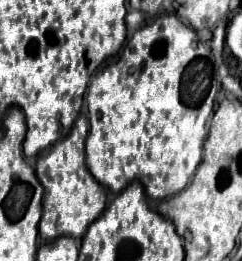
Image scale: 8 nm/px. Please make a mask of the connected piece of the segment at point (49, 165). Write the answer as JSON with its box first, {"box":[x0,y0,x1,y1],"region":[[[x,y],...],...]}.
{"box":[35,112,107,240],"region":[[[81,112],[75,120],[67,138],[57,140],[51,148],[37,156],[35,172],[45,190],[43,194],[43,216],[39,222],[39,234],[43,240],[53,240],[57,236],[71,236],[81,238],[89,224],[105,210],[107,206],[107,188],[101,186],[89,172],[85,162],[85,140],[87,140],[89,120]]]}

